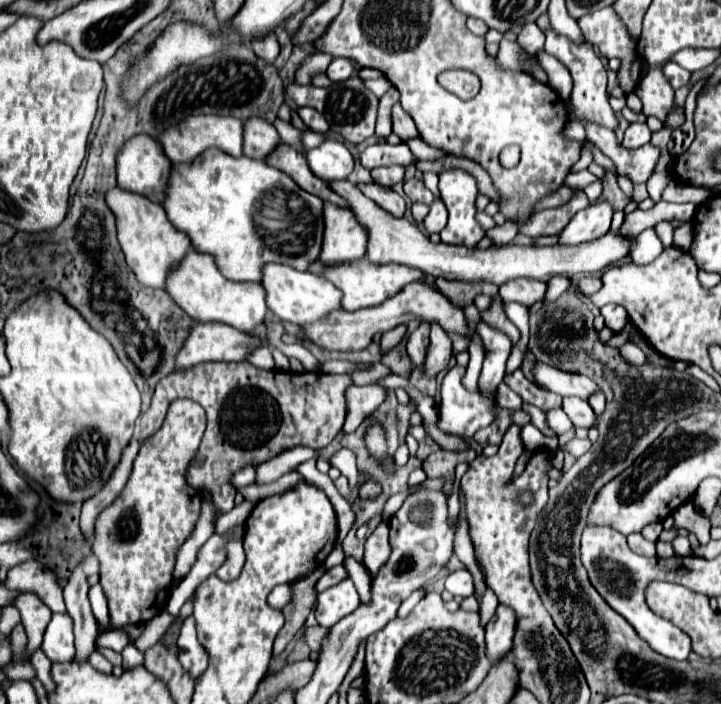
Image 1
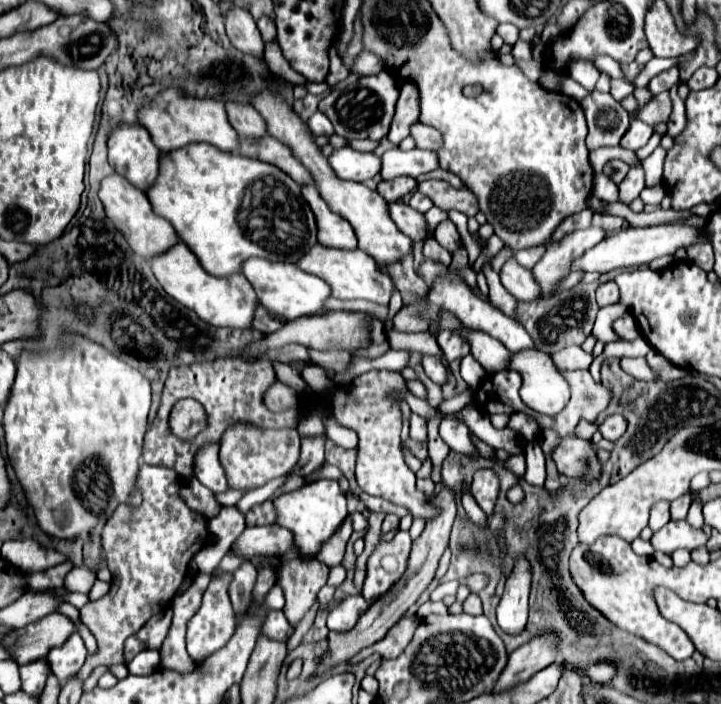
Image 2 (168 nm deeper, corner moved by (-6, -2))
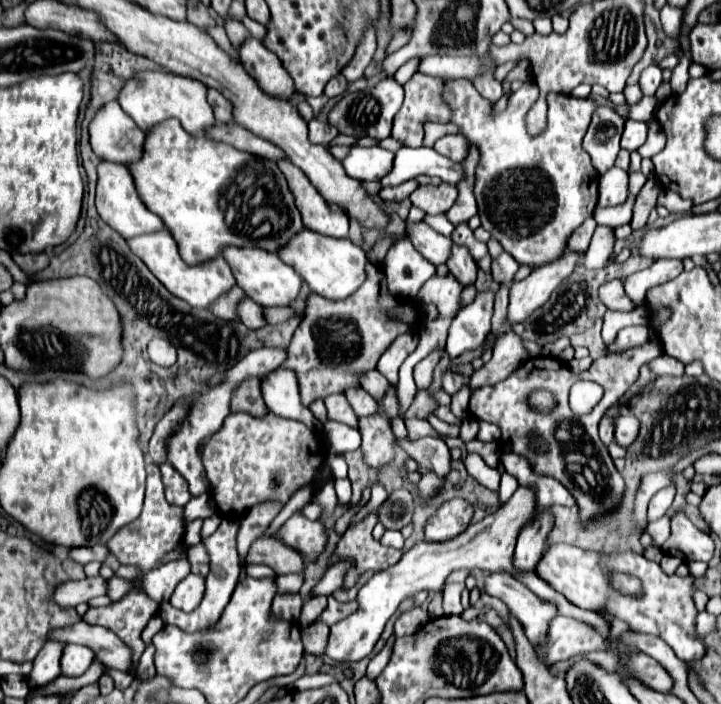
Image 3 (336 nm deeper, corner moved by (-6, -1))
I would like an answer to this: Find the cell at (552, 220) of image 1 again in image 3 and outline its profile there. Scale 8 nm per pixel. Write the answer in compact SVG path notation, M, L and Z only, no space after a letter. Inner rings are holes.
M590 217L582 227L578 227L574 231L574 235L568 241L568 249L570 251L578 251L578 253L584 255L586 249L588 249L588 245L590 245L590 239L594 235L594 229L596 229L596 221Z

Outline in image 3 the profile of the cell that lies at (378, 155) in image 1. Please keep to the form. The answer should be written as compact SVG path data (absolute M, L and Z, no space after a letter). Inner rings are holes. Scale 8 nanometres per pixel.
M402 147L400 151L396 151L392 171L380 183L382 187L396 187L404 181L414 179L416 175L436 175L450 185L458 185L464 179L464 169L460 163L438 155L430 147Z

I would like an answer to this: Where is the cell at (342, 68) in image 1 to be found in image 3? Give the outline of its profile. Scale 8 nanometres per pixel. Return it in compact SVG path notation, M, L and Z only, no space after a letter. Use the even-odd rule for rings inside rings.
M338 75L338 77L330 79L330 83L326 85L324 95L326 95L326 97L338 97L338 95L346 93L346 89L348 89L348 81L346 81L346 77L344 77L344 75Z

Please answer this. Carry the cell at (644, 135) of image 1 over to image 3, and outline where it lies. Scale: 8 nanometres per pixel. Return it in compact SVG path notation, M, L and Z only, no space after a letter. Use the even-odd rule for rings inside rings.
M628 119L624 125L624 133L622 133L622 149L636 151L646 141L646 133L648 133L646 123Z

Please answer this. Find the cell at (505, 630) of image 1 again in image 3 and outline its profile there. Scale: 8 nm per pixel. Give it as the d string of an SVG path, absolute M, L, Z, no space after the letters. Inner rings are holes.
M542 511L520 531L514 553L516 569L534 571L546 549L546 539L552 527L554 527L554 515L550 511Z

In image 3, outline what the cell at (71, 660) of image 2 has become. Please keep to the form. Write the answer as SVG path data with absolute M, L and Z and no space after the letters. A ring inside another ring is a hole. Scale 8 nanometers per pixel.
M66 645L62 655L62 675L80 677L92 663L94 651L84 645Z

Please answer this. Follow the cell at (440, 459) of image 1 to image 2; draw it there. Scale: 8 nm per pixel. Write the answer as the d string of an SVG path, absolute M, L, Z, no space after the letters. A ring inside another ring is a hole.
M444 486L438 494L434 494L434 498L430 498L432 506L438 510L438 516L434 516L432 520L426 522L426 528L424 532L414 540L412 544L412 554L410 554L410 564L408 564L408 570L406 574L402 576L402 580L398 584L394 584L394 588L382 598L378 600L376 604L372 604L364 616L358 618L358 628L352 628L350 632L330 632L328 636L328 648L322 656L322 662L318 664L316 672L312 674L312 678L318 678L318 676L324 676L328 670L332 670L336 664L340 662L348 662L352 656L356 656L362 648L366 646L372 646L374 642L382 640L384 634L402 618L402 614L418 600L418 596L428 588L428 584L432 582L434 574L436 574L436 568L438 568L438 562L440 562L440 556L444 554L446 546L448 546L448 538L450 538L450 530L452 530L452 524L454 524L454 518L456 518L456 496L458 492L452 490L450 486Z

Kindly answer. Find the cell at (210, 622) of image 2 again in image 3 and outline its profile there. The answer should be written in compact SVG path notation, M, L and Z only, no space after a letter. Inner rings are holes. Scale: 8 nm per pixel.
M222 519L216 533L210 535L208 539L204 539L204 545L210 553L210 573L206 577L206 593L204 593L204 599L202 599L200 607L196 611L184 613L184 611L174 609L170 603L162 603L158 613L164 619L164 623L178 625L184 631L198 631L198 629L206 629L206 627L214 625L220 619L222 611L226 609L226 605L230 601L230 595L232 595L236 583L238 583L238 575L240 575L240 561L238 561L238 553L236 553L238 523L240 523L238 519Z

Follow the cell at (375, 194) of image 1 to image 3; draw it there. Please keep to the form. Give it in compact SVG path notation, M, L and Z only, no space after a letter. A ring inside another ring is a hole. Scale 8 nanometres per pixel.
M424 221L408 227L408 235L412 237L412 245L414 245L430 263L442 265L442 263L446 263L446 259L450 259L452 239L436 233L436 231L430 229Z

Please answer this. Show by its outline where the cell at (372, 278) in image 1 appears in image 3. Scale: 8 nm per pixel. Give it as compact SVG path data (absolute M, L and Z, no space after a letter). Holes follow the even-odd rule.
M302 229L282 251L276 251L278 257L288 263L308 285L314 293L326 297L326 299L346 299L350 297L366 279L364 265L366 265L366 253L354 245L348 237L346 239L334 239L328 235L318 235L316 231Z

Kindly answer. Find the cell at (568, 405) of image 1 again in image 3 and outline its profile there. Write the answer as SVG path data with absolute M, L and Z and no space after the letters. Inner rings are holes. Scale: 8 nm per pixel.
M624 413L616 419L616 427L614 427L614 439L620 447L630 447L630 443L634 443L634 439L638 437L638 419L632 413Z

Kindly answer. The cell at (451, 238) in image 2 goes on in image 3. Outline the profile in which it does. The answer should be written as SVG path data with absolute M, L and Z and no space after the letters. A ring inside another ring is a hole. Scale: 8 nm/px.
M454 245L452 255L450 255L446 265L450 269L450 275L454 275L458 279L458 283L462 283L462 287L474 285L474 281L476 281L476 263L470 257L468 249Z

